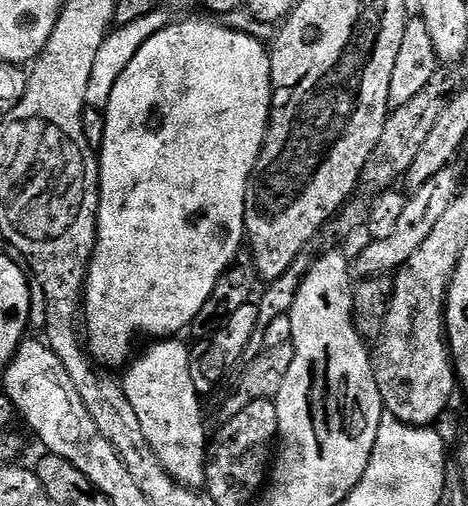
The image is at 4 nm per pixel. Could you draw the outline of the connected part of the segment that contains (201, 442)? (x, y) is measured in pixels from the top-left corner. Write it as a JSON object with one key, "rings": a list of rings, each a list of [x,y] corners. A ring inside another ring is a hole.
{"rings":[[[161,338],[150,343],[153,345],[124,369],[123,387],[127,402],[131,402],[139,418],[139,426],[143,426],[143,435],[167,474],[186,488],[201,490],[205,487],[207,451],[205,424],[201,421],[202,397],[195,390],[195,382],[191,382],[190,345],[179,341],[177,338]]]}

